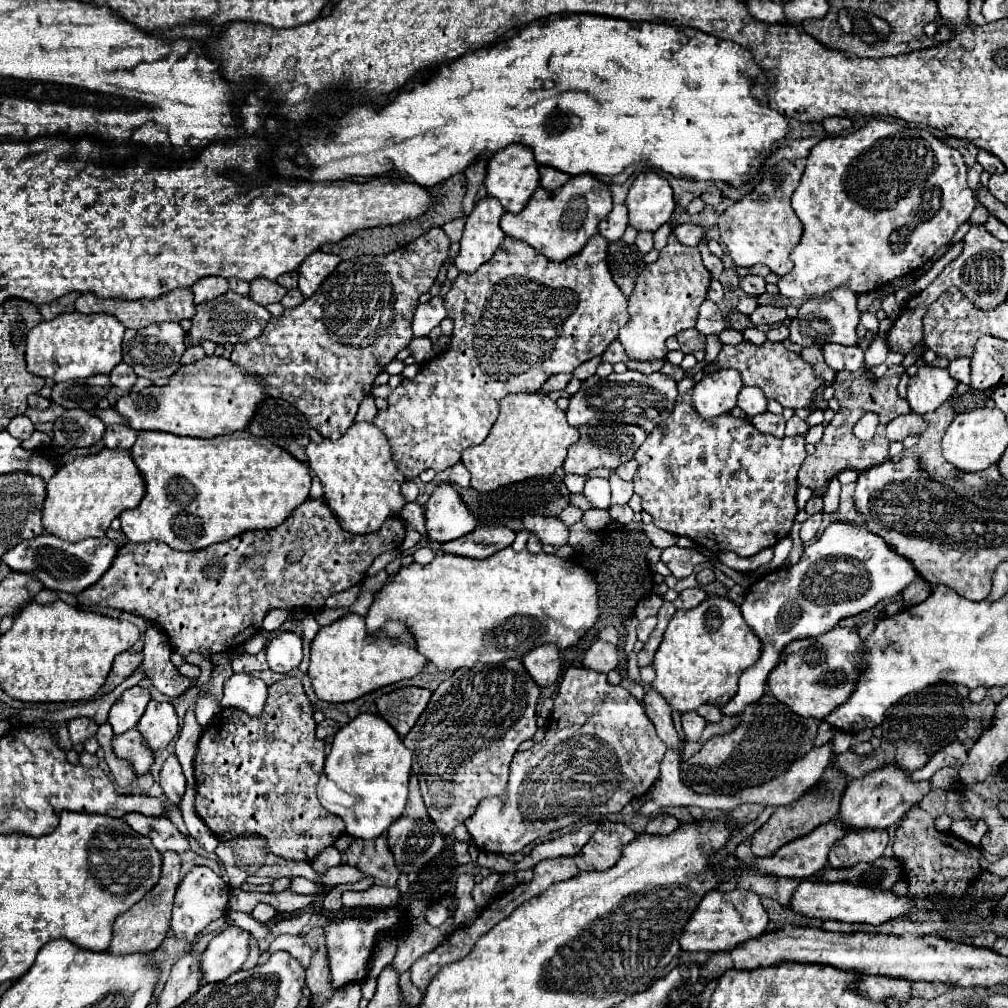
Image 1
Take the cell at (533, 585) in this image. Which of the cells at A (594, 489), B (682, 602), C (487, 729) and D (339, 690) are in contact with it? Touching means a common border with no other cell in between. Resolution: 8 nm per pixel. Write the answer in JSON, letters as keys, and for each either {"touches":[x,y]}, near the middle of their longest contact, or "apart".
{"A":"apart","B":"apart","C":{"touches":[485,663]},"D":{"touches":[415,642]}}

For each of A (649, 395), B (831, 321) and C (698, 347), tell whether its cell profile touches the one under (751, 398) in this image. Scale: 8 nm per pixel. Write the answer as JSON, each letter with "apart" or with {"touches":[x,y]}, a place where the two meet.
{"A":"apart","B":"apart","C":"apart"}

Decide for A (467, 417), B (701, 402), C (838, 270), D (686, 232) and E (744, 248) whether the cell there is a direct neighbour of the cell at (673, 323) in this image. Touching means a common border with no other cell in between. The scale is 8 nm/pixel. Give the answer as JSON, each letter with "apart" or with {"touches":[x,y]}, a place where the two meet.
{"A":{"touches":[628,318]},"B":"apart","C":"apart","D":{"touches":[682,243]},"E":"apart"}

